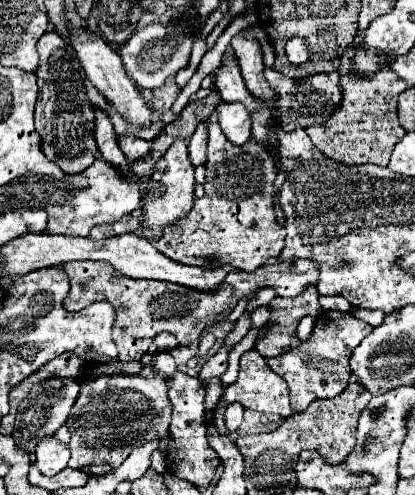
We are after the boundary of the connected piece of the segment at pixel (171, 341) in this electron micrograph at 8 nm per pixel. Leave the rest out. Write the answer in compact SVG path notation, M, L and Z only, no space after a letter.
M161 332L153 342L157 344L157 348L163 348L163 350L173 350L173 348L179 346L177 338L173 334L169 334L169 332Z

